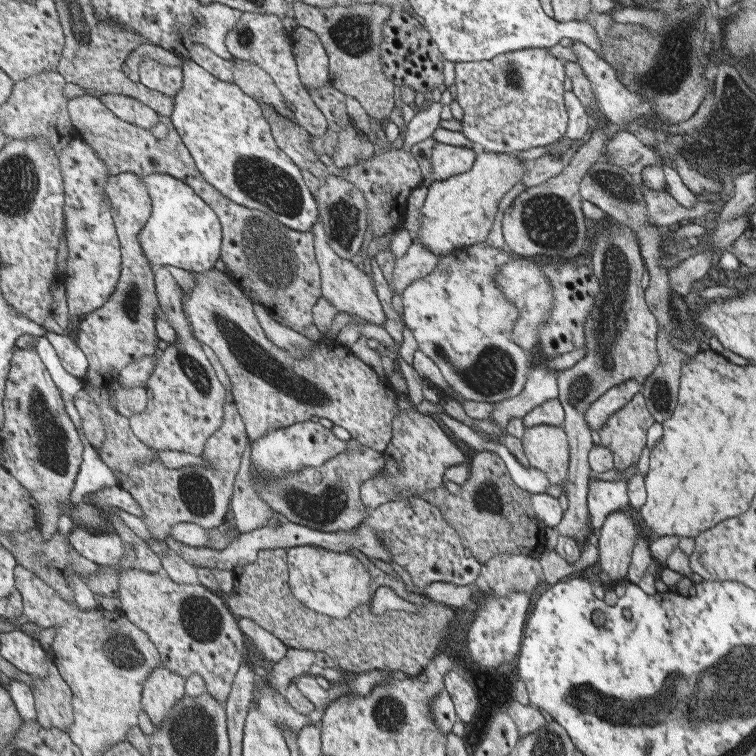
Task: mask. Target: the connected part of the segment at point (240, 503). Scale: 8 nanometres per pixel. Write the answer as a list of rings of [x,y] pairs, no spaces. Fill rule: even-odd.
[[[251,444],[244,448],[242,462],[235,477],[235,488],[230,501],[230,512],[236,520],[237,533],[247,533],[262,528],[281,517],[259,497],[250,486]]]

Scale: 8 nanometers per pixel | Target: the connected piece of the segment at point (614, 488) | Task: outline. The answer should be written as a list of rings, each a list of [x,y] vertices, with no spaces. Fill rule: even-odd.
[[[589,480],[587,505],[593,530],[602,528],[609,514],[630,508],[627,486],[628,480],[619,482]]]

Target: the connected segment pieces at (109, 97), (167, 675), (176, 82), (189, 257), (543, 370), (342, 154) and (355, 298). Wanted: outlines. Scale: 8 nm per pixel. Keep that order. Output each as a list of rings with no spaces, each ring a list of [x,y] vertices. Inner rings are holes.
[[[101,94],[99,96],[103,104],[111,108],[120,118],[126,122],[152,130],[160,122],[160,113],[139,99],[138,95],[130,94]]]
[[[166,667],[153,670],[145,684],[143,705],[145,711],[150,714],[152,720],[162,724],[170,710],[185,695],[185,682],[187,678]]]
[[[147,58],[142,65],[141,83],[174,98],[183,85],[183,67],[166,66],[153,58]]]
[[[156,173],[143,176],[143,180],[155,203],[152,218],[140,233],[140,240],[153,264],[176,266],[176,268],[184,268],[191,273],[202,273],[214,269],[216,261],[221,258],[223,232],[218,215],[212,210],[212,207],[206,204],[193,188],[174,176]]]
[[[546,363],[530,371],[523,392],[494,404],[490,420],[496,421],[504,431],[512,418],[523,418],[532,409],[540,407],[540,404],[559,398],[557,376],[558,372],[551,371]]]
[[[353,123],[343,126],[343,130],[338,133],[338,149],[332,157],[335,167],[347,169],[371,158],[375,154],[372,141]]]
[[[322,220],[316,222],[311,231],[314,233],[314,248],[316,248],[317,259],[323,272],[322,296],[327,298],[340,312],[356,314],[356,316],[360,316],[360,318],[364,318],[370,323],[383,326],[384,322],[386,322],[386,315],[384,315],[384,310],[376,295],[372,277],[360,270],[351,260],[340,258],[332,250],[332,247],[328,244]]]

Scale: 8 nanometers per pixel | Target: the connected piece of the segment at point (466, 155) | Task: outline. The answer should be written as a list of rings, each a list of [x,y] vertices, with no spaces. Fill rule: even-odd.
[[[436,143],[431,156],[432,176],[434,180],[442,181],[457,174],[469,172],[476,158],[476,153],[470,148]]]

